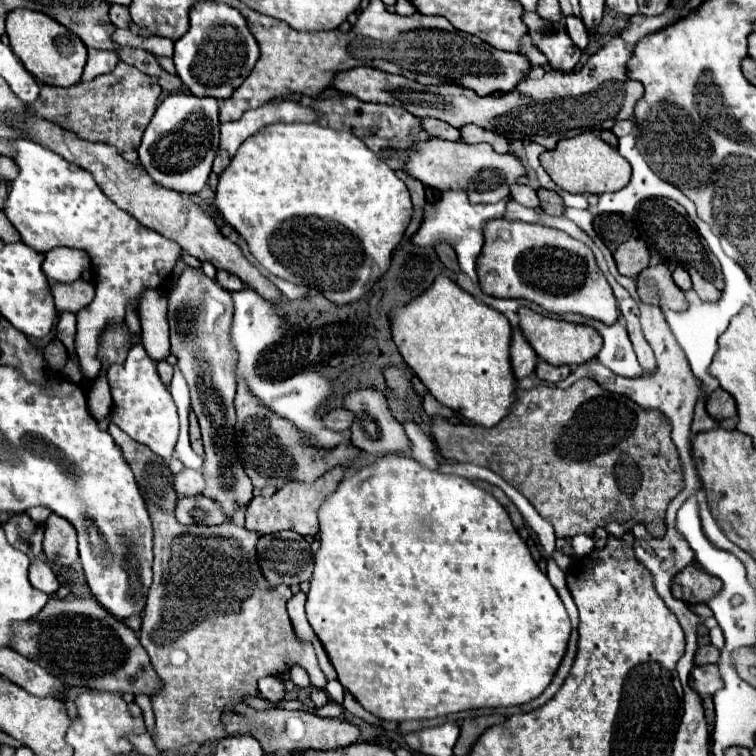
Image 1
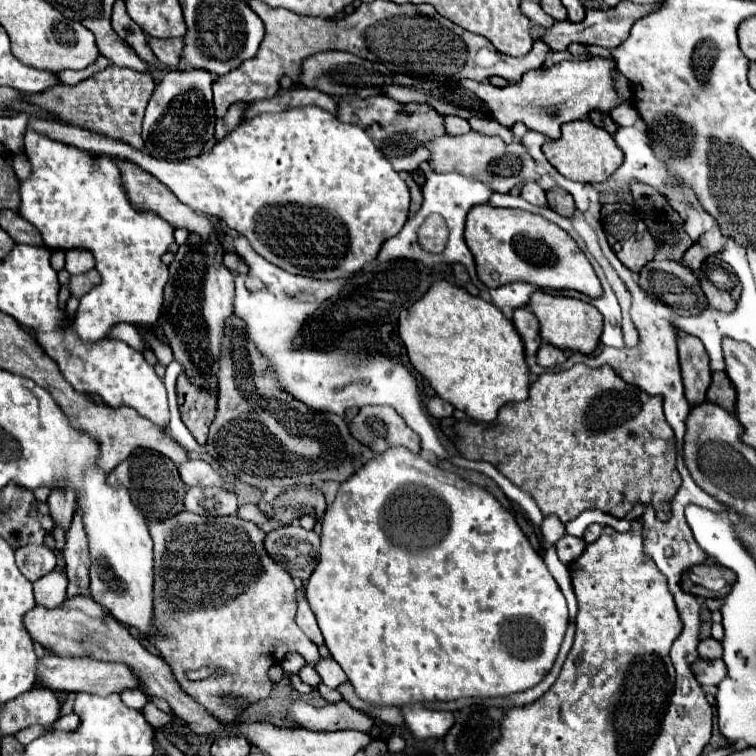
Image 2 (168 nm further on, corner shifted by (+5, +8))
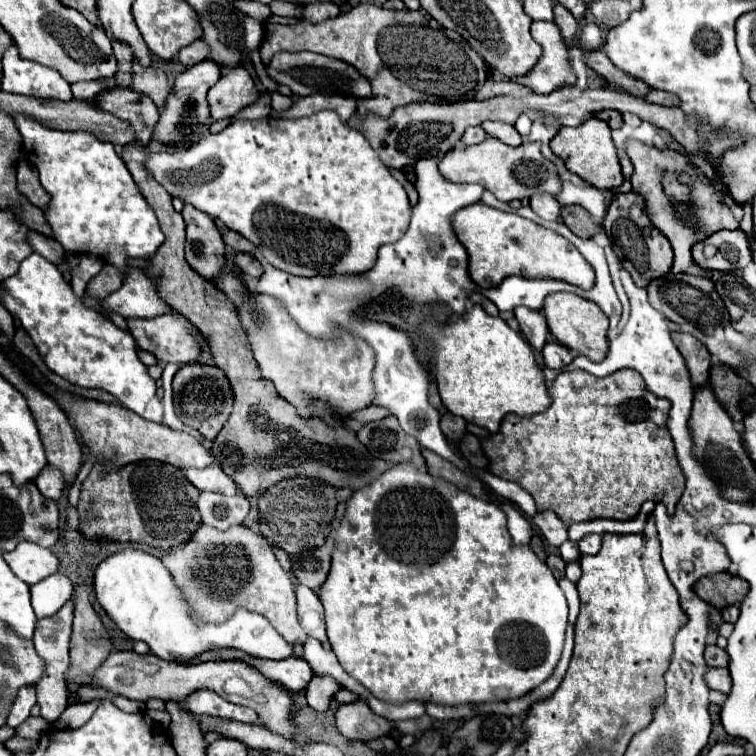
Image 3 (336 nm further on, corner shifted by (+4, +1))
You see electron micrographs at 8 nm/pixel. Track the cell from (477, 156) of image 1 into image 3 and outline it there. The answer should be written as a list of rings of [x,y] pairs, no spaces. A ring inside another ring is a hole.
[[[488,137],[480,145],[448,151],[440,161],[440,173],[454,183],[478,183],[484,189],[492,191],[500,201],[512,201],[512,199],[522,201],[538,193],[558,195],[562,191],[558,169],[552,161],[544,159],[540,151],[540,143],[510,147],[500,139]]]

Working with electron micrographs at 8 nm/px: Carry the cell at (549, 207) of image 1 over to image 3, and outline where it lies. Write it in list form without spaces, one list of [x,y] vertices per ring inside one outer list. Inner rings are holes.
[[[578,205],[562,207],[562,221],[568,223],[568,227],[570,227],[576,235],[580,235],[580,237],[584,237],[584,239],[590,239],[590,237],[594,237],[596,233],[602,231],[602,225],[594,223],[594,221],[590,219],[590,213],[588,213],[586,209],[578,207]]]

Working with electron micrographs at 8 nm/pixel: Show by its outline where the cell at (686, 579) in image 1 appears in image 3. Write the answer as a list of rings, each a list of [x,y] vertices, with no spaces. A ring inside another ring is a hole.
[[[724,571],[710,577],[702,577],[694,585],[694,591],[712,607],[726,609],[730,605],[738,605],[744,599],[744,595],[748,593],[748,581]]]

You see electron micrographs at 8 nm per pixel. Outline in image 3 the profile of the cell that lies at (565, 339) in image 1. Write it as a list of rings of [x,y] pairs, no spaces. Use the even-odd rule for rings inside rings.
[[[552,293],[546,297],[542,313],[548,321],[548,329],[552,331],[552,335],[566,345],[568,349],[572,349],[578,355],[586,355],[592,361],[602,361],[608,353],[608,339],[606,339],[606,331],[608,331],[608,317],[604,315],[604,311],[600,307],[596,307],[596,303],[574,295],[574,293]]]

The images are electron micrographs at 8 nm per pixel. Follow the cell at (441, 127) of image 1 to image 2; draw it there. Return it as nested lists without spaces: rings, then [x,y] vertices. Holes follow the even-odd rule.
[[[445,116],[445,130],[449,134],[457,136],[457,134],[467,134],[471,130],[471,126],[467,120],[463,120],[459,116]]]

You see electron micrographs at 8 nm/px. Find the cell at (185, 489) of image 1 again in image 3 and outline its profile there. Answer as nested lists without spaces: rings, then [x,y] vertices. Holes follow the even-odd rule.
[[[218,465],[204,467],[204,469],[188,469],[186,477],[200,491],[216,491],[222,495],[236,495],[238,493],[238,487],[232,481],[232,477],[228,477]]]

